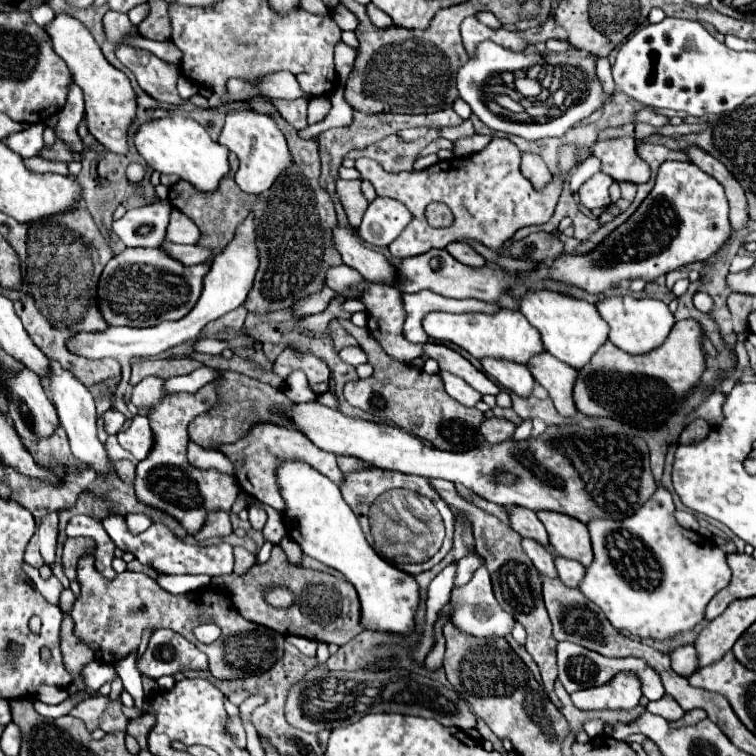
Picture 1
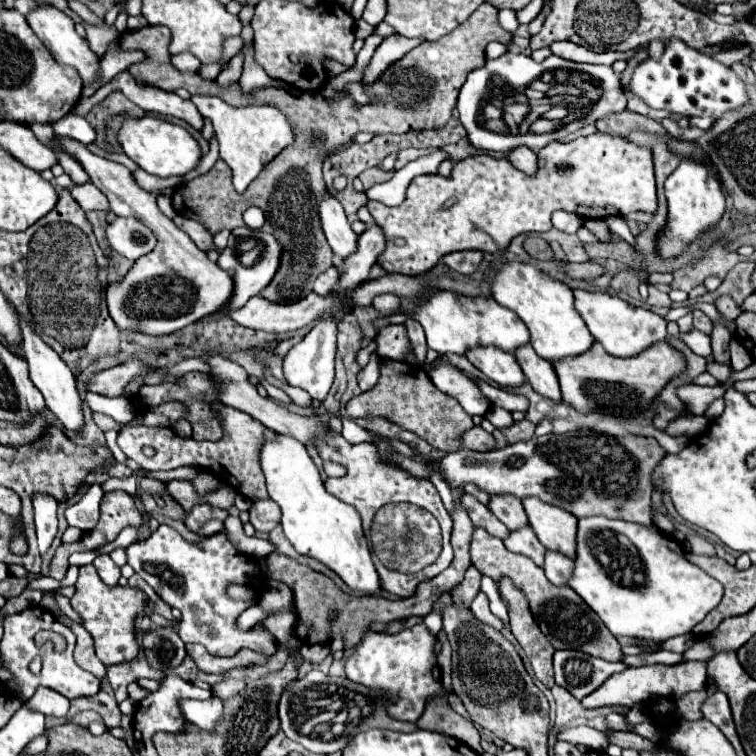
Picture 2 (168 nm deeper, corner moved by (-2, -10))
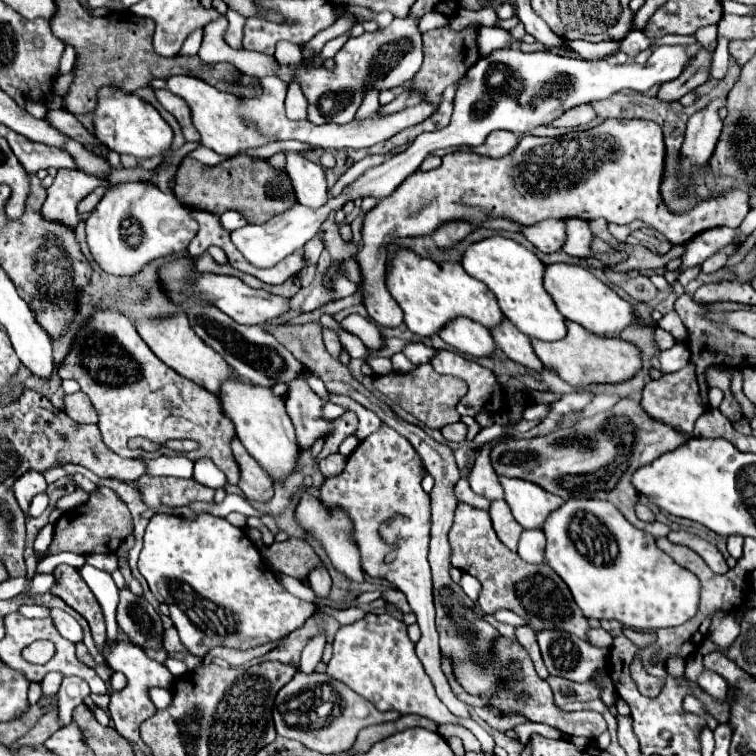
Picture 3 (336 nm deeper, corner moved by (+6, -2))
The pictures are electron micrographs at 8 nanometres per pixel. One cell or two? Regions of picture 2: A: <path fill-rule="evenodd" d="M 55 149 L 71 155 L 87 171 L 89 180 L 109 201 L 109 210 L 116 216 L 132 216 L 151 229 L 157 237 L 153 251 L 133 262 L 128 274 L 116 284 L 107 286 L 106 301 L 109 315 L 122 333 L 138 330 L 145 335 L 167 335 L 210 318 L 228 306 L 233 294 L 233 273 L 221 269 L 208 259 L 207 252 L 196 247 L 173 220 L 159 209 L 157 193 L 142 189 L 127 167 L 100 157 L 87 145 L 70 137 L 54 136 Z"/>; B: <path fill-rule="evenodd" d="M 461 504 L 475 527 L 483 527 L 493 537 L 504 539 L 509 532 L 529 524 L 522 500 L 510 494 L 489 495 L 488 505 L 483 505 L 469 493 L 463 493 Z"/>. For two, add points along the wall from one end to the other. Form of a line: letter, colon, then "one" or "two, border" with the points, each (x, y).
A: one
B: two, border (487, 505), (487, 508), (509, 531)

